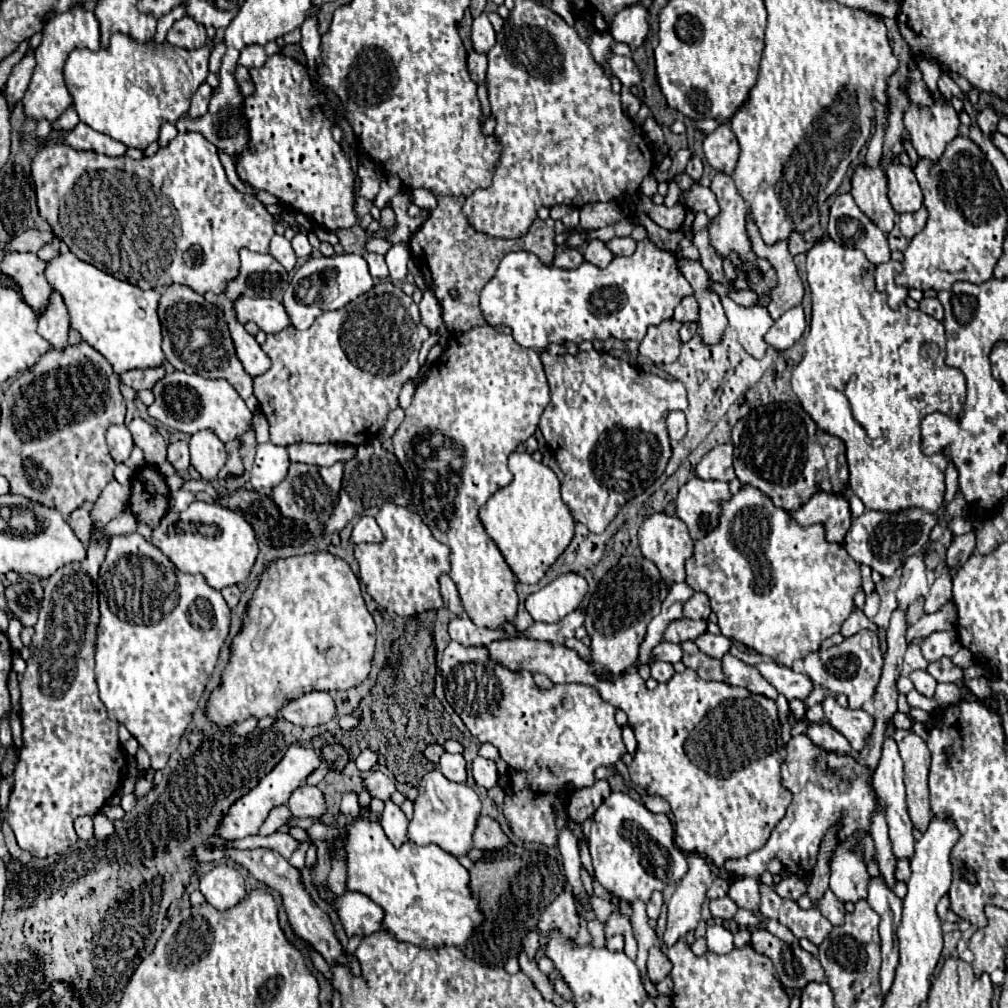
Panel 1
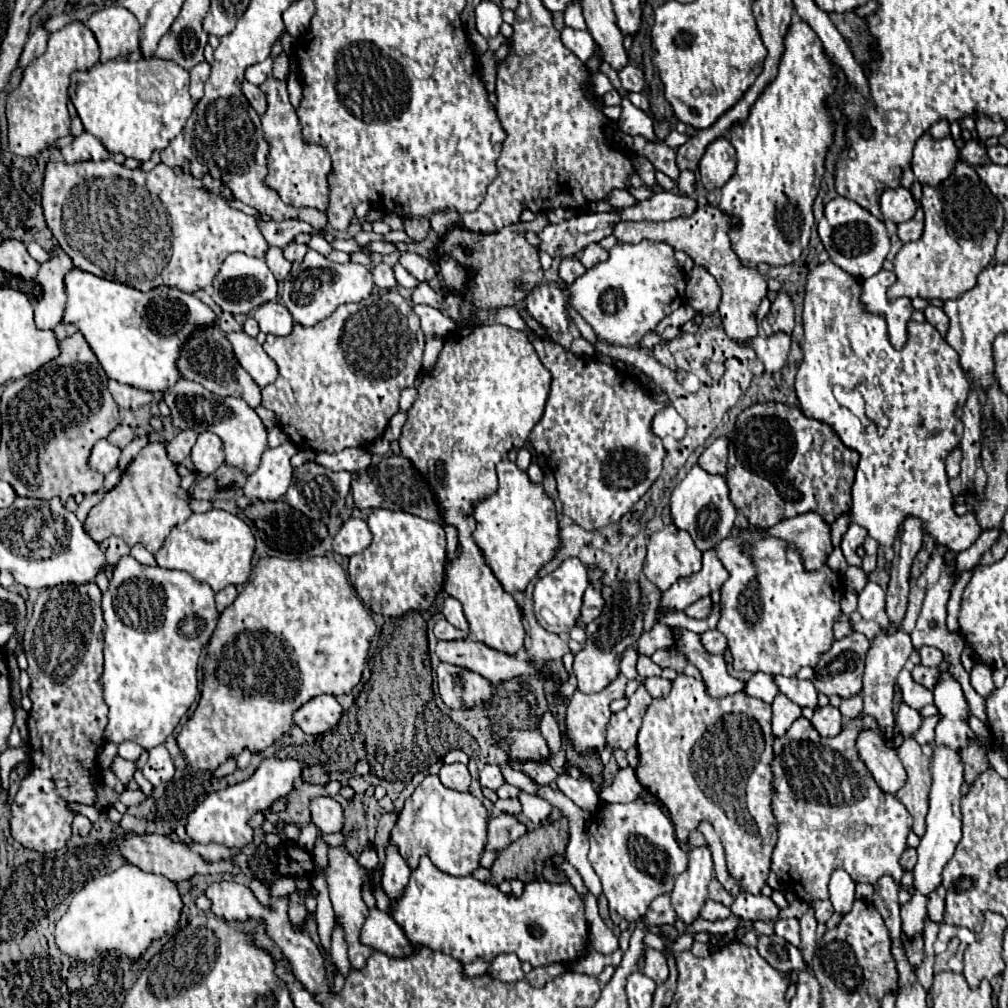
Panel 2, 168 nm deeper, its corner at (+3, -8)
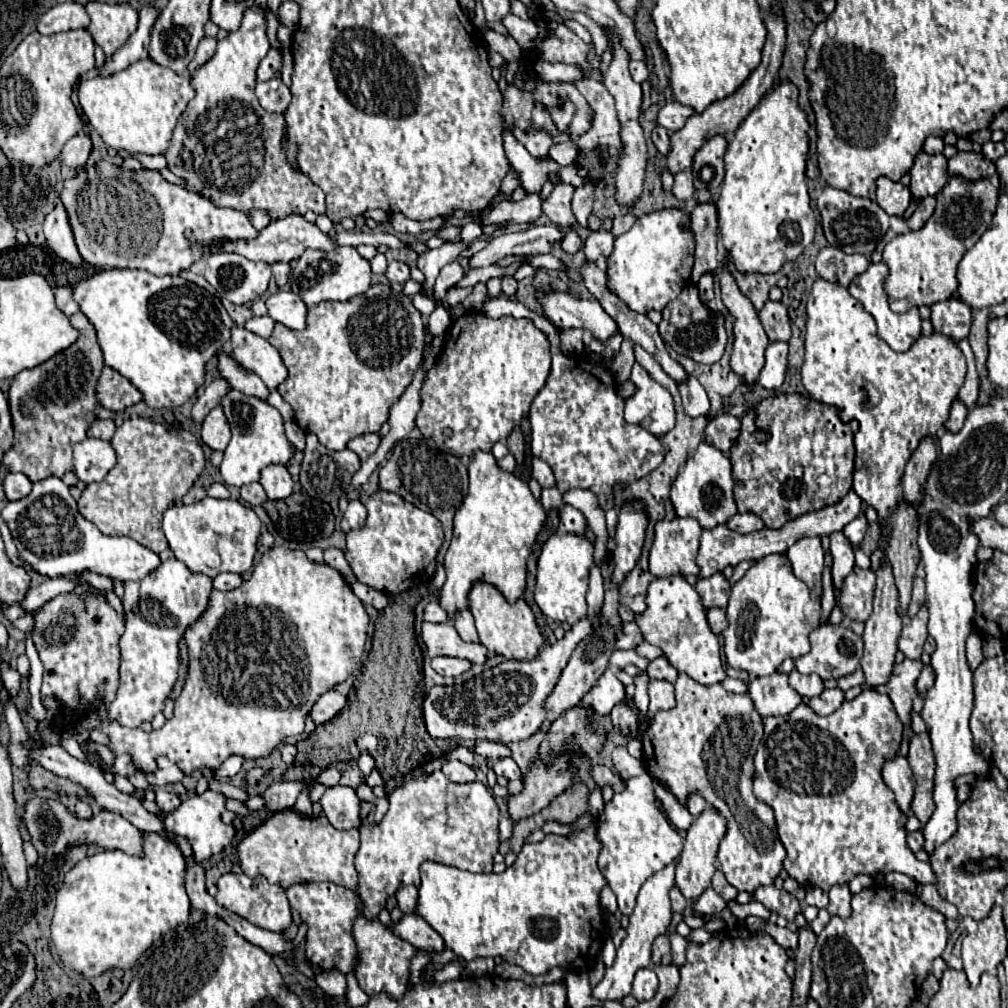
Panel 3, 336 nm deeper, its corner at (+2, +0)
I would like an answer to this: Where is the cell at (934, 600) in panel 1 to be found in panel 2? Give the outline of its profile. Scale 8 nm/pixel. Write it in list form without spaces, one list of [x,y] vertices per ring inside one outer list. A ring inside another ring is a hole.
[[[996,528],[996,530],[986,530],[986,532],[980,534],[980,538],[978,538],[968,550],[958,552],[956,558],[954,558],[954,562],[944,562],[944,564],[942,564],[940,580],[938,580],[932,588],[926,590],[926,598],[924,598],[924,604],[922,604],[922,610],[920,610],[920,616],[918,616],[916,628],[914,628],[914,632],[910,634],[910,636],[912,636],[912,644],[914,644],[914,648],[934,646],[934,648],[940,648],[940,650],[942,650],[944,654],[944,662],[948,664],[948,672],[950,672],[950,676],[962,686],[962,692],[964,692],[964,696],[966,696],[966,700],[968,700],[968,704],[970,704],[970,714],[974,714],[974,716],[980,718],[982,722],[988,722],[986,700],[984,700],[980,694],[976,694],[976,690],[972,690],[972,686],[970,686],[970,674],[964,670],[962,662],[960,662],[960,656],[962,656],[962,650],[964,650],[964,639],[962,639],[962,636],[959,634],[953,634],[948,630],[946,626],[946,607],[948,604],[948,598],[950,598],[950,590],[952,590],[952,586],[956,584],[956,580],[960,578],[960,574],[962,574],[964,570],[972,570],[972,568],[980,562],[980,556],[986,554],[986,552],[992,548],[992,544],[996,542],[996,538],[998,538],[998,528]]]

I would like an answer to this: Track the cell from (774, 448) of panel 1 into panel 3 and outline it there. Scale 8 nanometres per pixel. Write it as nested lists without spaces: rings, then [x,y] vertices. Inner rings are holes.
[[[781,394],[765,398],[755,408],[747,410],[747,414],[741,418],[741,434],[731,446],[731,464],[735,478],[733,496],[737,510],[759,516],[765,528],[781,528],[785,522],[799,518],[801,514],[839,502],[845,492],[851,490],[855,460],[853,435],[858,428],[856,420],[843,422],[835,406],[821,404],[801,394]]]

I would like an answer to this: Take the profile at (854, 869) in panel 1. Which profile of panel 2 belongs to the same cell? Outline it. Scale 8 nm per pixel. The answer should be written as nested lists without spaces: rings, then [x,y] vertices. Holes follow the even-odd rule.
[[[842,868],[834,870],[828,888],[830,888],[830,902],[832,902],[834,910],[838,914],[846,914],[852,908],[854,900],[856,900],[856,892],[854,892],[856,884],[850,878],[850,874]]]

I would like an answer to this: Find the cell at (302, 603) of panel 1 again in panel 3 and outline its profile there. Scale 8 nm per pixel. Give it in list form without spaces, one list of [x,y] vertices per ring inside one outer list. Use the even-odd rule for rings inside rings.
[[[269,548],[261,554],[251,578],[239,588],[229,592],[213,590],[207,610],[185,630],[189,666],[183,690],[175,700],[173,716],[159,730],[151,732],[121,726],[117,720],[103,720],[97,730],[109,738],[107,748],[115,758],[129,754],[133,766],[145,774],[157,770],[159,756],[167,756],[185,776],[201,768],[217,770],[233,754],[245,760],[265,758],[285,738],[303,732],[305,718],[323,692],[353,674],[365,650],[367,624],[369,616],[361,600],[337,570],[307,560],[303,550]]]

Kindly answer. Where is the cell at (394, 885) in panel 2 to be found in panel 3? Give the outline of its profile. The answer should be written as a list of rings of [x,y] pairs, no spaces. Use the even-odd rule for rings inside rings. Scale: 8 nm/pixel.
[[[403,886],[397,894],[397,902],[403,914],[415,914],[415,906],[417,906],[417,888],[415,886]]]

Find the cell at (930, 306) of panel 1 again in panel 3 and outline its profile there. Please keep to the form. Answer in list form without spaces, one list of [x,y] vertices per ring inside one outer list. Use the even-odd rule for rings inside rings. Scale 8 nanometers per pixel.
[[[951,298],[951,300],[937,302],[931,306],[931,324],[935,332],[955,342],[967,338],[971,320],[973,320],[971,308],[959,298]]]

